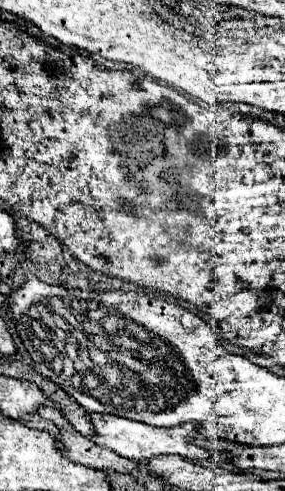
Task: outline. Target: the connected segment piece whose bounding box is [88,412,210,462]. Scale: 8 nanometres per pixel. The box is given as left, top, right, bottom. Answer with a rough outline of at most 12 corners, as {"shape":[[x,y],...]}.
{"shape":[[90,412],[92,442],[144,462],[160,454],[206,460],[194,424],[154,428]]}

